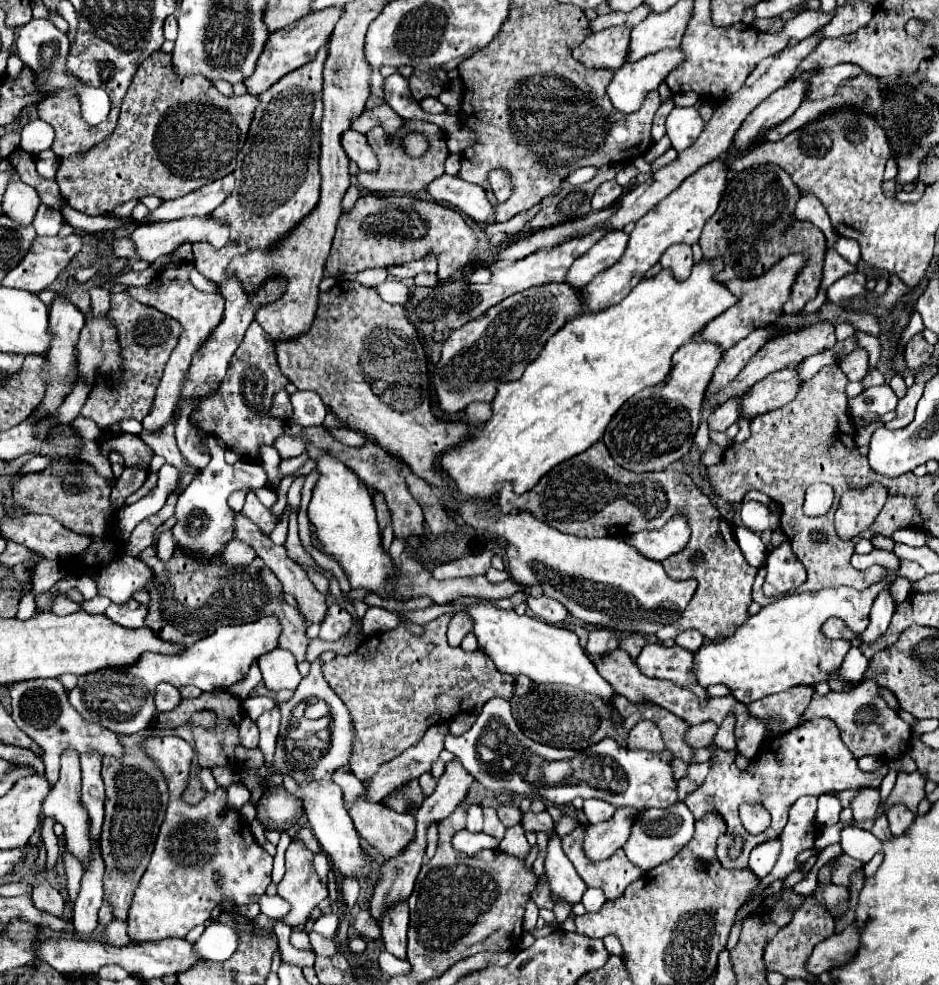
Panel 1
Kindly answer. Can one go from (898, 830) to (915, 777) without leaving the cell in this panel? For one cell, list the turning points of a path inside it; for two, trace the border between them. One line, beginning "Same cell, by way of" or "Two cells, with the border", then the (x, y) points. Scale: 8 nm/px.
Two cells, with the border (886, 813), (894, 805), (902, 804), (906, 806), (906, 809), (909, 809), (911, 812), (913, 812), (913, 814), (916, 814), (917, 816)

